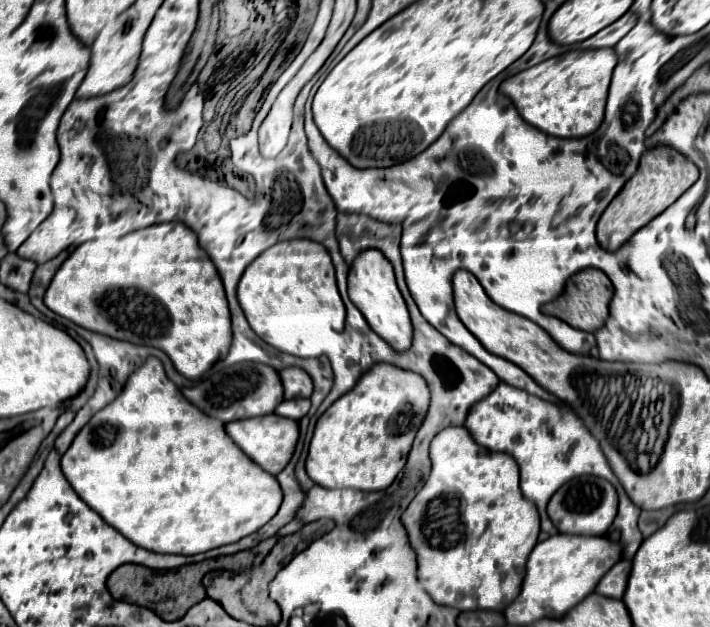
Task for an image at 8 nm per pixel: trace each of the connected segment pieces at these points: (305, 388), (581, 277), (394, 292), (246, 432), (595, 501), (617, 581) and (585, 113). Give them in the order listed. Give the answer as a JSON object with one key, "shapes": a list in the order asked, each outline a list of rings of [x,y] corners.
{"shapes":[[[[300,367],[282,369],[280,377],[284,383],[284,399],[310,397],[312,395],[312,379],[304,369],[300,369]]],[[[584,269],[584,271],[572,275],[566,281],[564,291],[554,301],[544,305],[544,313],[546,315],[554,315],[554,317],[566,321],[568,325],[572,325],[576,329],[596,331],[596,329],[600,329],[604,325],[604,321],[608,317],[608,305],[610,305],[612,293],[614,293],[612,291],[612,283],[602,271],[598,271],[598,269]]],[[[364,249],[356,255],[348,269],[348,297],[366,317],[370,327],[384,337],[394,349],[404,351],[412,343],[412,325],[406,303],[398,291],[390,261],[378,249]]],[[[264,415],[264,417],[252,417],[252,419],[244,419],[244,421],[232,421],[226,425],[228,435],[234,439],[234,443],[244,449],[244,453],[256,461],[264,471],[278,475],[288,461],[294,455],[296,443],[300,439],[300,429],[298,429],[298,421],[288,421],[286,417],[276,417],[272,415]]],[[[584,475],[562,485],[548,503],[548,515],[560,533],[572,535],[604,535],[618,511],[616,489],[600,477]]],[[[622,559],[618,561],[598,583],[596,593],[604,595],[604,597],[612,597],[612,599],[620,599],[626,591],[626,583],[630,577],[630,569],[632,569],[632,561]]],[[[572,49],[560,59],[548,59],[524,69],[500,83],[500,91],[512,99],[520,117],[554,137],[586,137],[604,119],[608,85],[618,63],[614,49]]]]}

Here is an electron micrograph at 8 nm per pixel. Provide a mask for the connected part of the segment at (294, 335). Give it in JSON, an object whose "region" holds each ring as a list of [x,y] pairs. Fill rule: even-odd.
{"region":[[[312,239],[280,241],[260,253],[238,283],[238,301],[260,339],[296,357],[316,357],[328,333],[344,329],[346,307],[336,287],[332,259],[324,245]]]}

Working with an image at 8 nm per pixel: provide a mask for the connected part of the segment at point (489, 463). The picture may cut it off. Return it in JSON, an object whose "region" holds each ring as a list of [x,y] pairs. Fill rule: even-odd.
{"region":[[[446,427],[430,445],[432,473],[420,493],[402,515],[410,545],[418,555],[418,579],[428,595],[460,611],[494,609],[504,611],[520,593],[526,575],[526,561],[540,533],[538,509],[520,491],[518,463],[508,453],[480,447],[466,427]]]}

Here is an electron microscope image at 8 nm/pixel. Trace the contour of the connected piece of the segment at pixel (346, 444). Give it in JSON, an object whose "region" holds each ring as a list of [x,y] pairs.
{"region":[[[388,363],[372,365],[372,369],[368,369],[364,377],[360,377],[354,389],[350,389],[348,395],[332,403],[326,409],[326,413],[318,419],[306,459],[308,475],[312,477],[314,483],[326,489],[354,487],[360,491],[380,491],[390,487],[396,475],[406,465],[416,431],[420,429],[426,417],[428,401],[430,401],[430,389],[428,383],[424,383],[424,377],[420,377],[420,373],[412,373],[410,369],[406,371]]]}

